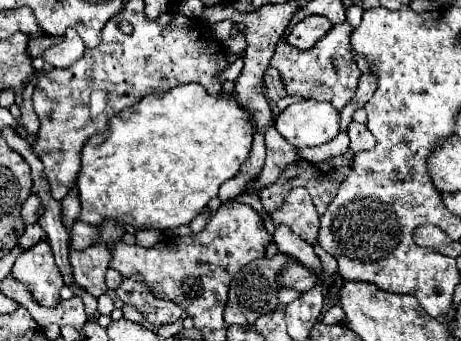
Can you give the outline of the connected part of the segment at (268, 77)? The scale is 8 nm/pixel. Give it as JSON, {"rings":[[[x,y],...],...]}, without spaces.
{"rings":[[[267,67],[263,79],[265,79],[265,95],[267,95],[267,99],[277,101],[277,99],[281,99],[281,97],[287,95],[287,93],[285,93],[285,87],[283,87],[283,83],[281,83],[281,77],[279,77],[279,71],[277,71],[277,69]]]}

